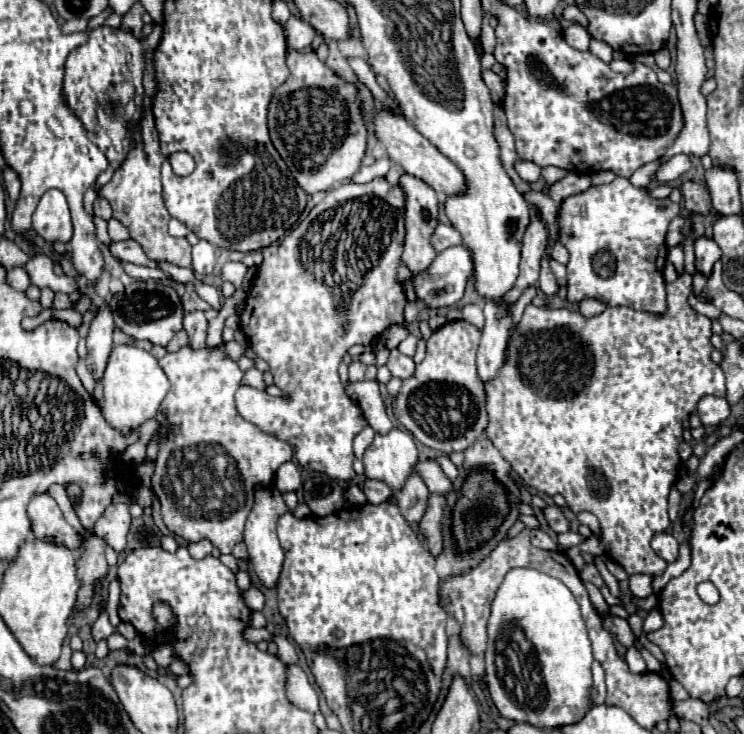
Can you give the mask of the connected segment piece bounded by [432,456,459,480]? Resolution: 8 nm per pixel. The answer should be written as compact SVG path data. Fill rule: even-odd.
M442 456L442 457L434 457L432 458L442 468L442 470L445 472L445 474L448 476L449 479L454 480L457 477L459 477L459 472L457 467L450 461L448 457Z

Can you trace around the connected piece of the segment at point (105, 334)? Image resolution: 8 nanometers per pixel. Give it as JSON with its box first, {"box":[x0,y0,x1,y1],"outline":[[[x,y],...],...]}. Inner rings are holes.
{"box":[86,305,116,379],"outline":[[[110,305],[100,309],[96,313],[96,317],[92,319],[92,323],[90,323],[88,337],[86,337],[86,343],[88,343],[86,363],[88,363],[88,369],[94,375],[94,379],[100,379],[104,375],[108,355],[110,355],[110,351],[114,347],[114,343],[112,343],[114,327],[116,325],[114,325],[114,317],[112,317],[112,311],[110,311]]]}

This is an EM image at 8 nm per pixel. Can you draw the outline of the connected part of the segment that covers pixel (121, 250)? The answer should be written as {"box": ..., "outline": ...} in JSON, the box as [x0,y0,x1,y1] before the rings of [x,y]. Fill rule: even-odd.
{"box":[110,241,156,267],"outline":[[[112,241],[110,243],[112,255],[122,261],[122,263],[134,263],[134,265],[144,265],[144,267],[156,267],[156,261],[146,259],[144,251],[140,251],[140,245],[136,241]]]}

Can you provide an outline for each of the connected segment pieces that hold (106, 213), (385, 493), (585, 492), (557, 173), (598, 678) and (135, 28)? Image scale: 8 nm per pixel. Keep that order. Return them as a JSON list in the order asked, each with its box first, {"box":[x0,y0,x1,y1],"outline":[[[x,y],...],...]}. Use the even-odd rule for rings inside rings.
[{"box":[94,197,112,219],"outline":[[[98,197],[96,201],[94,201],[94,215],[96,217],[102,217],[102,219],[110,219],[112,217],[112,207],[110,207],[110,203],[104,199],[104,197]]]},{"box":[362,479,394,503],"outline":[[[366,479],[366,481],[364,481],[362,489],[364,489],[364,493],[366,493],[368,503],[384,503],[388,497],[392,497],[392,495],[394,495],[394,491],[392,491],[386,483],[370,481],[370,479]]]},{"box":[484,273,726,577],"outline":[[[682,273],[674,283],[666,285],[666,293],[668,293],[668,299],[666,299],[668,311],[660,319],[656,319],[648,313],[634,311],[630,307],[608,307],[604,313],[600,313],[596,317],[584,317],[580,311],[542,309],[542,307],[528,303],[522,319],[516,323],[516,329],[510,335],[510,343],[504,351],[504,363],[502,363],[498,375],[484,383],[486,401],[488,401],[488,417],[490,417],[490,423],[486,427],[486,437],[498,447],[498,451],[504,455],[504,459],[510,461],[512,469],[524,479],[526,485],[530,485],[536,491],[546,493],[550,497],[560,493],[574,513],[580,513],[580,511],[594,513],[602,527],[602,543],[606,547],[606,557],[612,559],[614,563],[618,563],[620,567],[624,567],[624,571],[628,575],[646,573],[646,575],[656,577],[656,575],[664,573],[668,563],[664,563],[664,559],[660,559],[652,551],[650,541],[654,535],[664,533],[670,527],[668,495],[670,495],[672,485],[680,477],[680,469],[682,469],[682,461],[678,455],[678,447],[682,443],[682,421],[696,409],[696,405],[702,397],[706,397],[706,395],[726,397],[724,371],[720,369],[720,365],[716,365],[710,359],[710,353],[712,353],[712,343],[710,343],[712,327],[710,325],[712,325],[712,321],[708,317],[696,313],[688,303],[688,297],[692,293],[692,275]]]},{"box":[542,167,568,185],"outline":[[[546,167],[546,169],[542,169],[542,177],[549,185],[564,178],[566,173],[568,173],[568,171],[564,171],[564,169],[556,169],[556,167]]]},{"box":[592,661,606,703],"outline":[[[594,661],[592,665],[592,673],[594,673],[594,687],[592,687],[592,701],[594,703],[604,703],[606,697],[606,683],[604,683],[604,669],[598,661]]]},{"box":[122,3,144,37],"outline":[[[136,3],[122,19],[122,27],[128,27],[136,37],[142,35],[142,13],[144,13],[144,7],[140,3]]]}]

